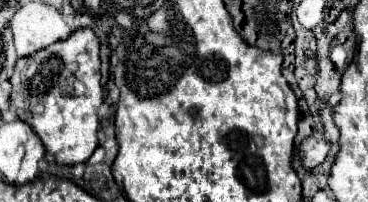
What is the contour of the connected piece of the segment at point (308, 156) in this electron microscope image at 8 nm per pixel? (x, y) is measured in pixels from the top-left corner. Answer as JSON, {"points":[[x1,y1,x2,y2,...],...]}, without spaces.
{"points":[[308,136,298,148,300,160,302,160,304,168,308,168,308,170,318,168,326,160,328,152,330,152,330,142,324,138,318,138,318,136]]}

